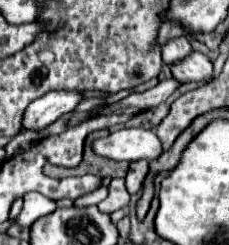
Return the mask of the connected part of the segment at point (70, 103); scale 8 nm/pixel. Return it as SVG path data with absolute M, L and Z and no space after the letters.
M54 90L50 94L44 94L42 98L34 100L26 114L24 114L24 128L44 128L56 122L58 118L70 114L76 110L76 106L84 100L82 92L74 90Z

